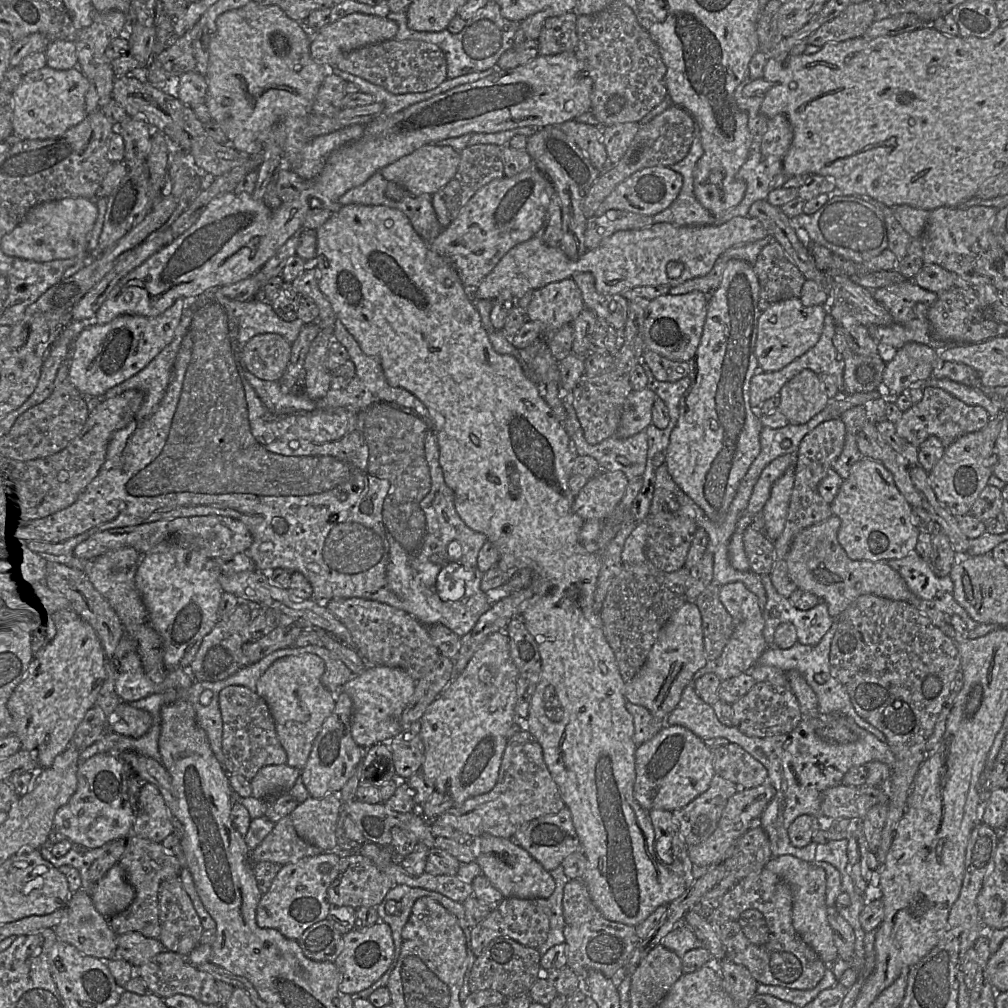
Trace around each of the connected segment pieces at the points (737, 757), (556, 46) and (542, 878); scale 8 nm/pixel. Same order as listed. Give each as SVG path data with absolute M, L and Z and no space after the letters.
M729 743L711 748L715 774L735 783L740 789L757 787L768 782L768 771L762 763L739 745Z
M574 11L549 17L538 38L539 55L557 55L575 52L578 44L577 14Z
M482 834L480 838L480 854L476 863L480 866L482 874L504 896L523 899L548 899L555 890L555 880L549 871L536 861L525 849L513 839L505 839L490 834Z

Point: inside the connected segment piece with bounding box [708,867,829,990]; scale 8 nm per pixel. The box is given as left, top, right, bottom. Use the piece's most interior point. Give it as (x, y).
(753, 920)

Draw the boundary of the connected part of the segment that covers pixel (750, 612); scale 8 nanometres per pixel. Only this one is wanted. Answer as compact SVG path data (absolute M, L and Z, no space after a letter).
M731 582L720 587L719 598L735 622L734 632L716 660L715 674L721 681L746 673L769 647L763 636L765 620L759 606L758 597L742 582Z

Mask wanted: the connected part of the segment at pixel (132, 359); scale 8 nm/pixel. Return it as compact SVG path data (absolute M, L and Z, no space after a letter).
M178 298L155 317L121 315L106 324L91 324L78 335L69 363L69 379L83 395L101 398L109 389L138 373L173 339L187 300Z

